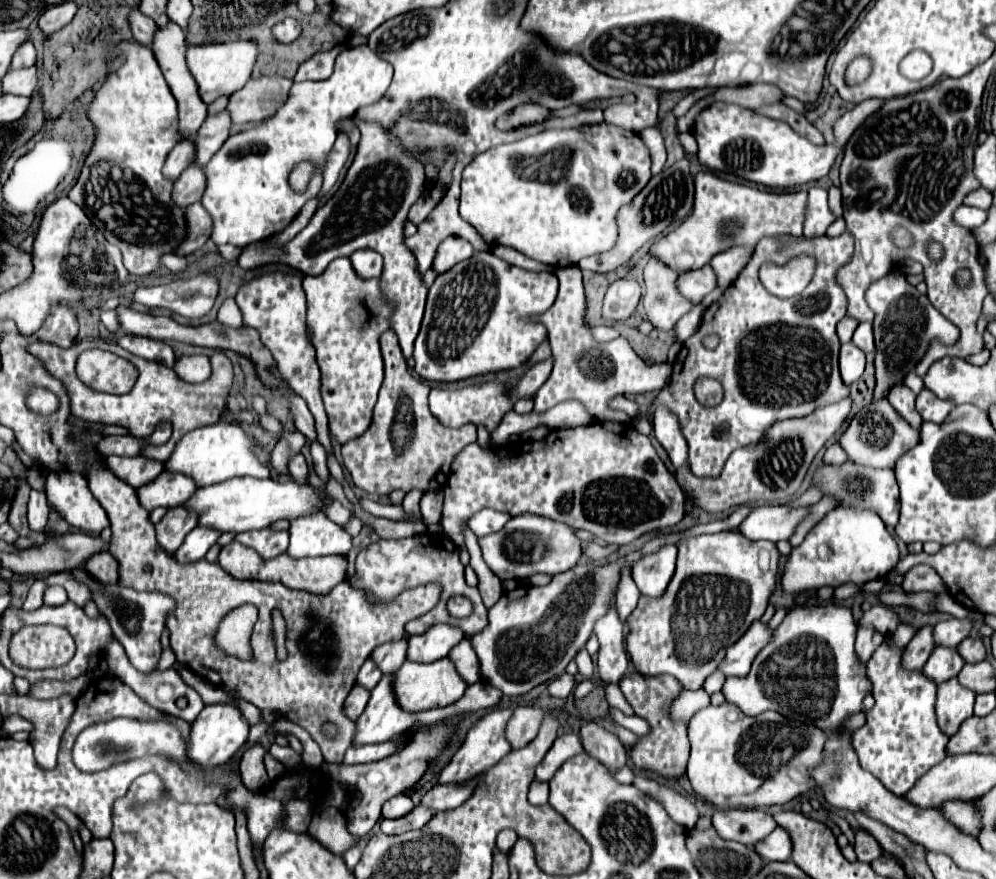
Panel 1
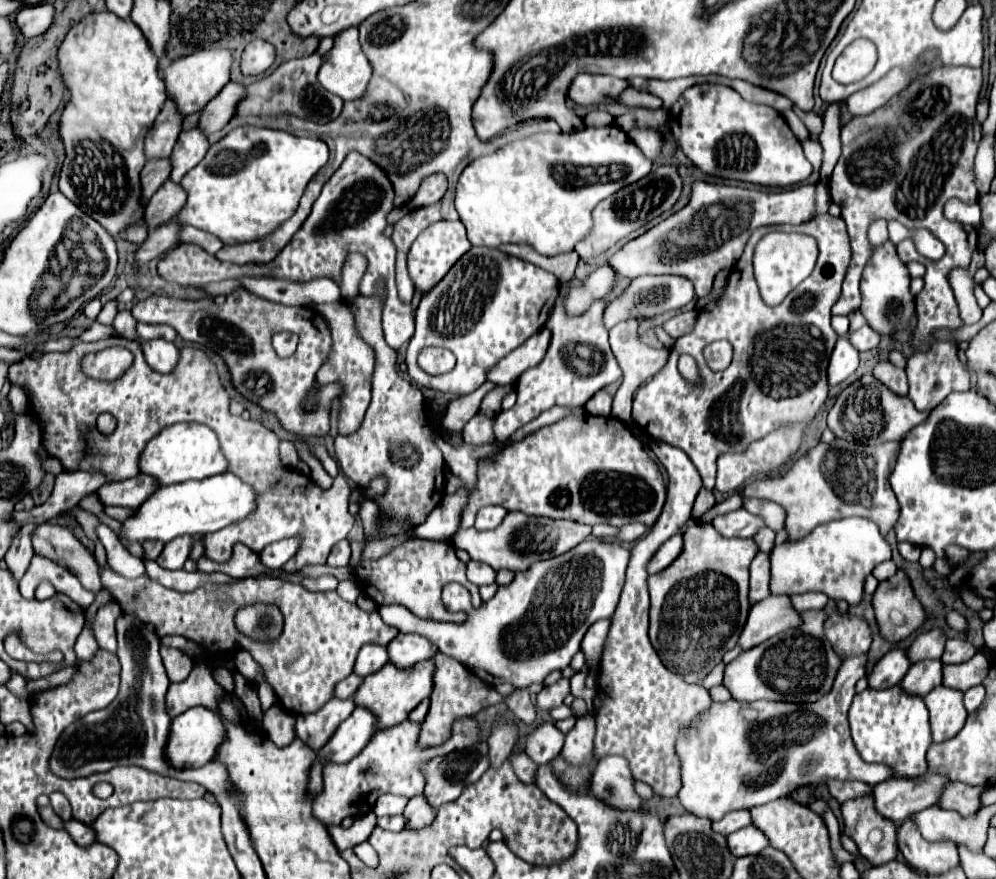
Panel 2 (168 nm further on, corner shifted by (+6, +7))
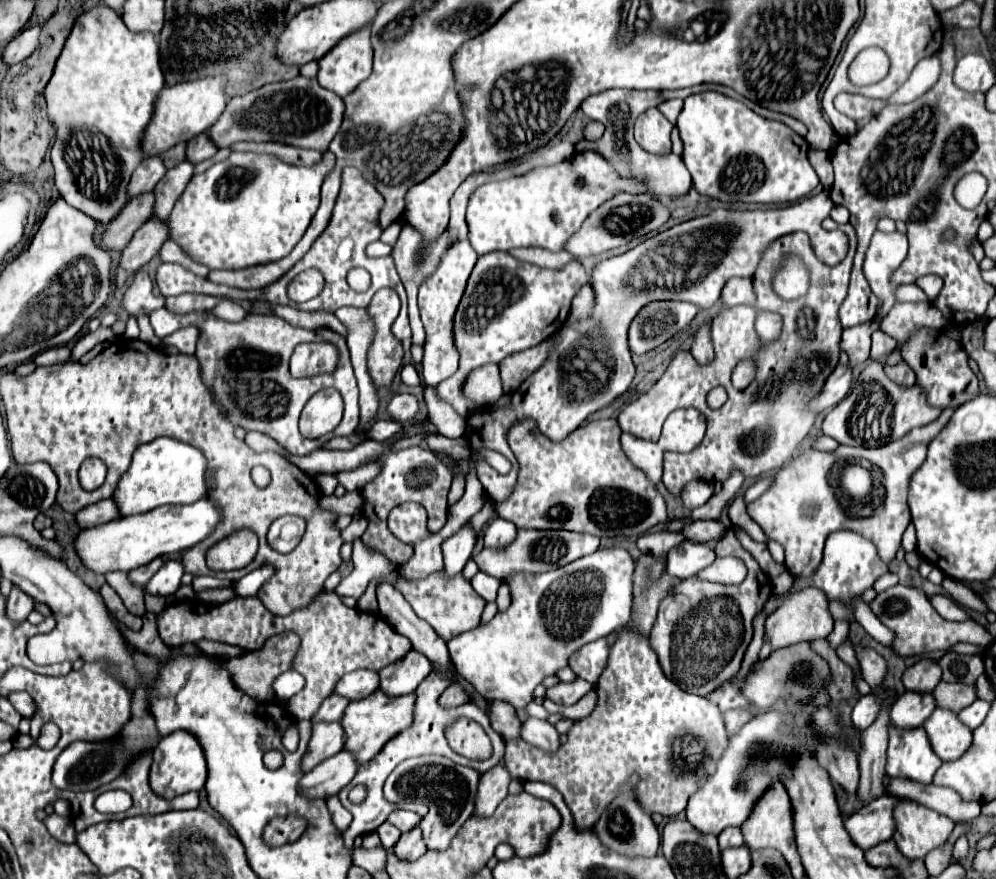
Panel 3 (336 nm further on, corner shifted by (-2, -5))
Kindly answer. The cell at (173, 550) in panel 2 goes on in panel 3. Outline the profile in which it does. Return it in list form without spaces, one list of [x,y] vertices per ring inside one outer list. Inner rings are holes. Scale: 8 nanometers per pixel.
[[[166,561],[164,567],[160,567],[160,571],[146,583],[146,593],[152,595],[174,595],[176,589],[180,587],[180,579],[184,575],[182,563],[180,561]]]

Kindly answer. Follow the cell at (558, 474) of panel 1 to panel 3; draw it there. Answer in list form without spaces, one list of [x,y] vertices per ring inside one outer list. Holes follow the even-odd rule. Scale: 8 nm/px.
[[[612,417],[590,421],[584,427],[572,431],[568,439],[552,443],[550,439],[544,439],[532,419],[520,419],[520,423],[514,423],[514,427],[506,433],[508,445],[520,463],[518,485],[508,501],[496,503],[496,513],[502,519],[512,521],[518,529],[568,529],[596,537],[642,535],[654,525],[666,521],[666,503],[662,495],[646,479],[646,475],[628,461],[620,449],[620,435],[622,429],[618,419]]]

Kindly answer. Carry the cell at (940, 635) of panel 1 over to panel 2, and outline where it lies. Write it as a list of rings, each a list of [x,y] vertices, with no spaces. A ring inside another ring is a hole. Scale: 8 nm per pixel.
[[[940,627],[920,633],[908,649],[908,657],[912,663],[922,659],[940,659],[946,643],[946,633]]]

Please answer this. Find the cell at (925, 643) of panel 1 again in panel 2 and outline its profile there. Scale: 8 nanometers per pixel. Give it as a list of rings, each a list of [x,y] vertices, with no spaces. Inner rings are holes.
[[[892,649],[876,663],[872,675],[868,677],[868,685],[874,689],[886,689],[886,687],[898,685],[904,679],[910,665],[912,663],[906,651]]]

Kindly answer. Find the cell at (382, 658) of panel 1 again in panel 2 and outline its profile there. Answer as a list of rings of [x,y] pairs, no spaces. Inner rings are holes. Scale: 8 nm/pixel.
[[[364,645],[358,653],[358,661],[354,665],[354,673],[366,677],[388,663],[388,649],[380,645]]]

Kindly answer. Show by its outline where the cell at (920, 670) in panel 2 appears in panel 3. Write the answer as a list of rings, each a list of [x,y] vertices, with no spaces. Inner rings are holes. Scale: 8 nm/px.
[[[902,693],[890,709],[890,723],[896,727],[920,727],[936,709],[932,693]]]

